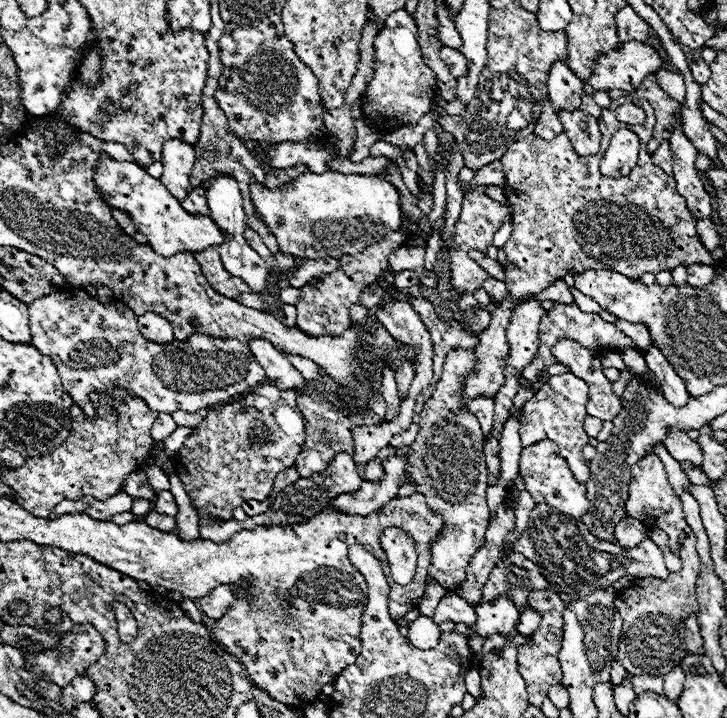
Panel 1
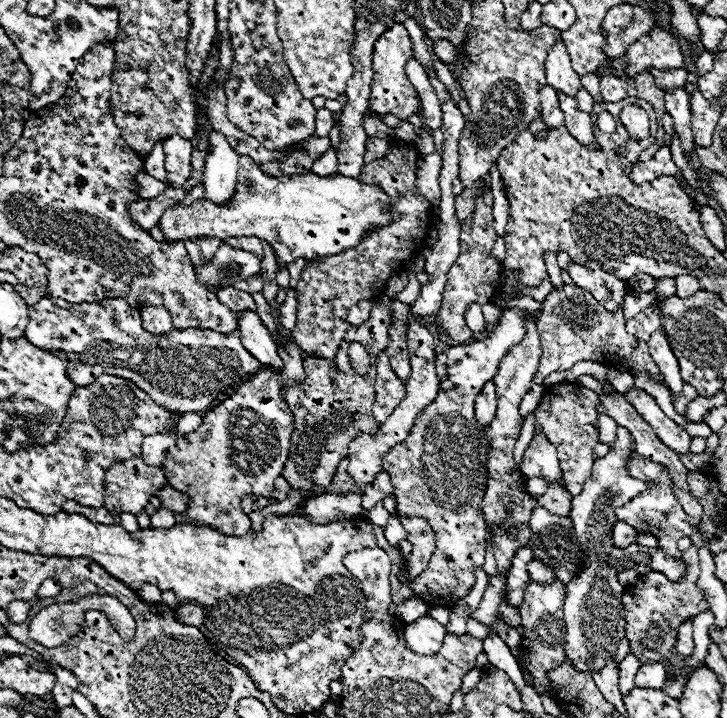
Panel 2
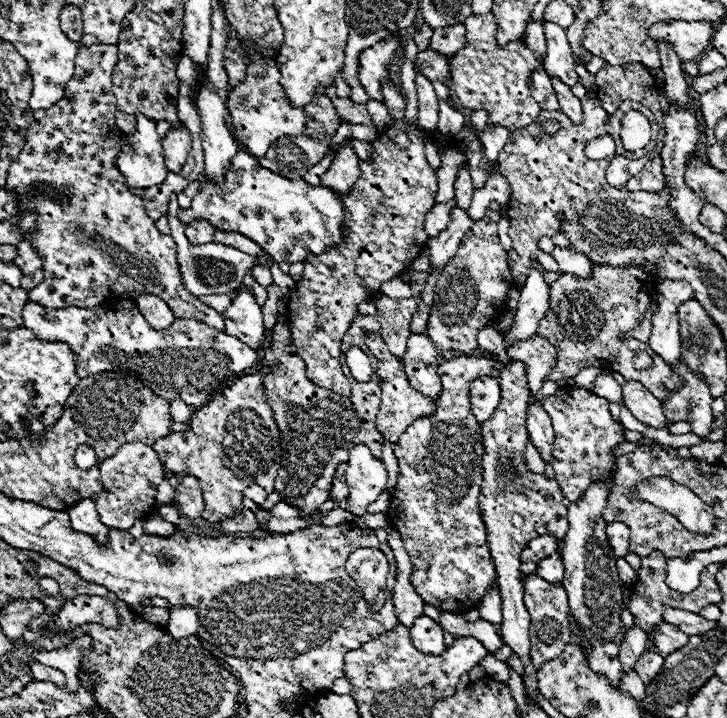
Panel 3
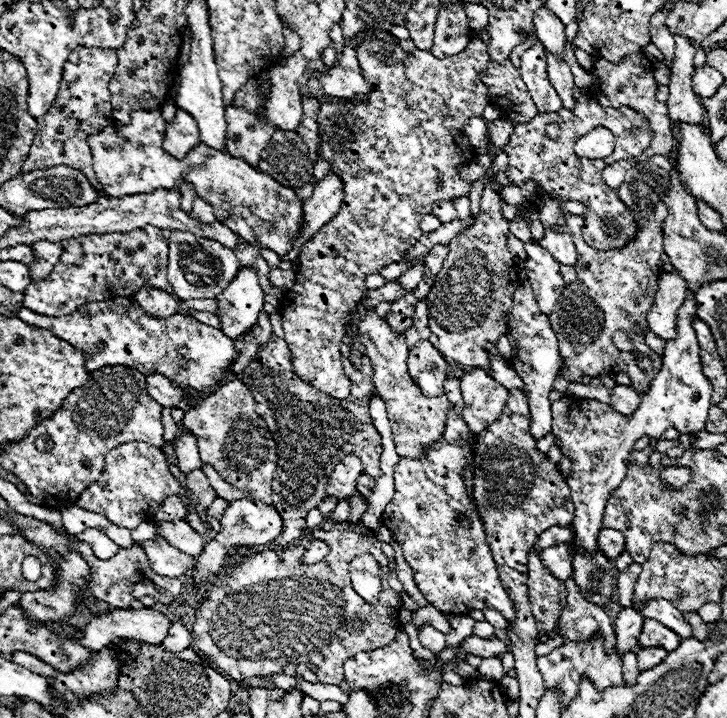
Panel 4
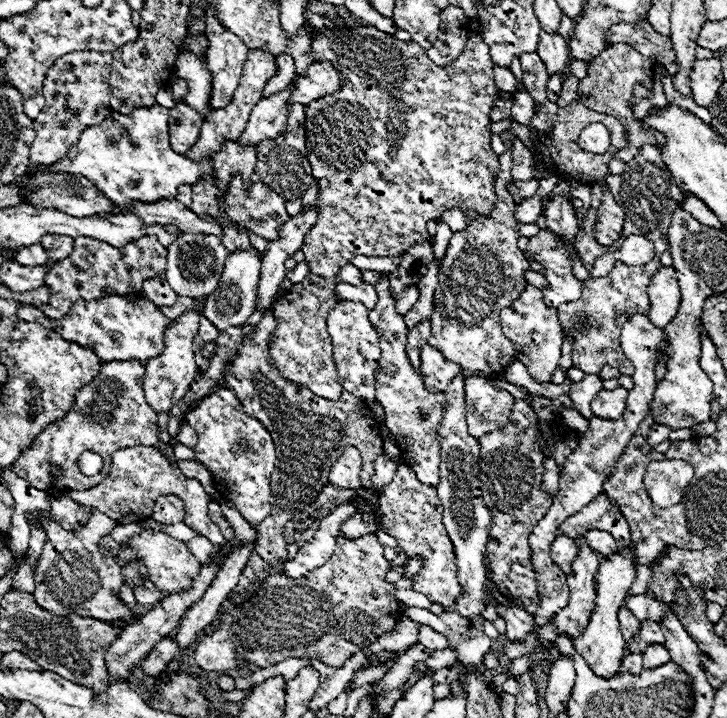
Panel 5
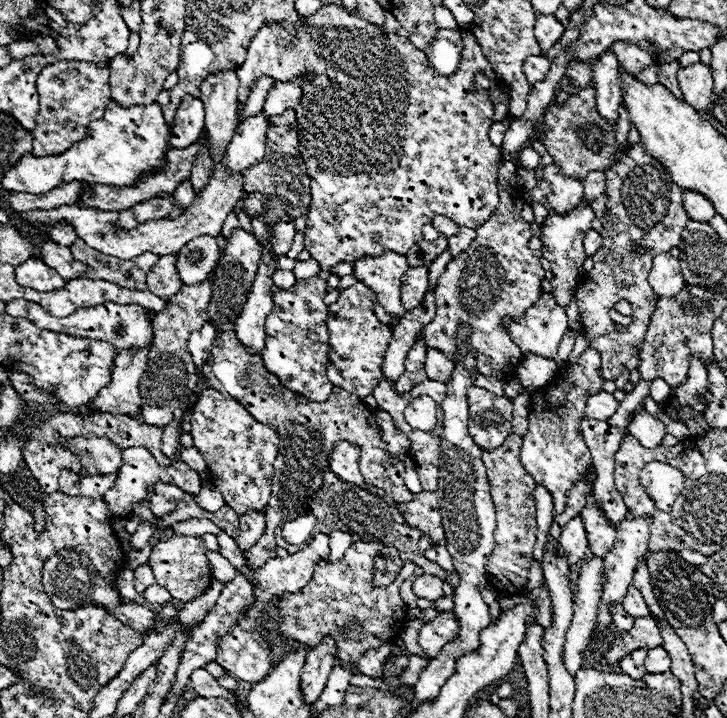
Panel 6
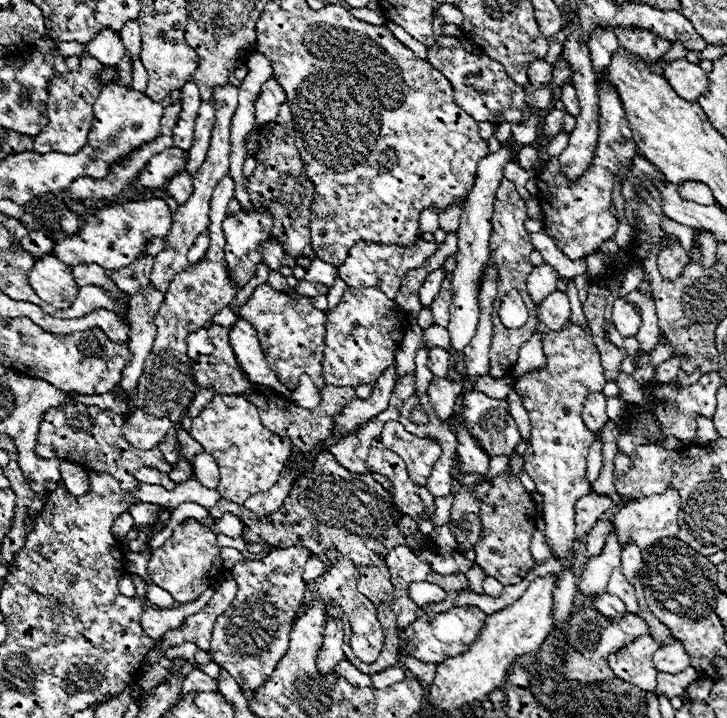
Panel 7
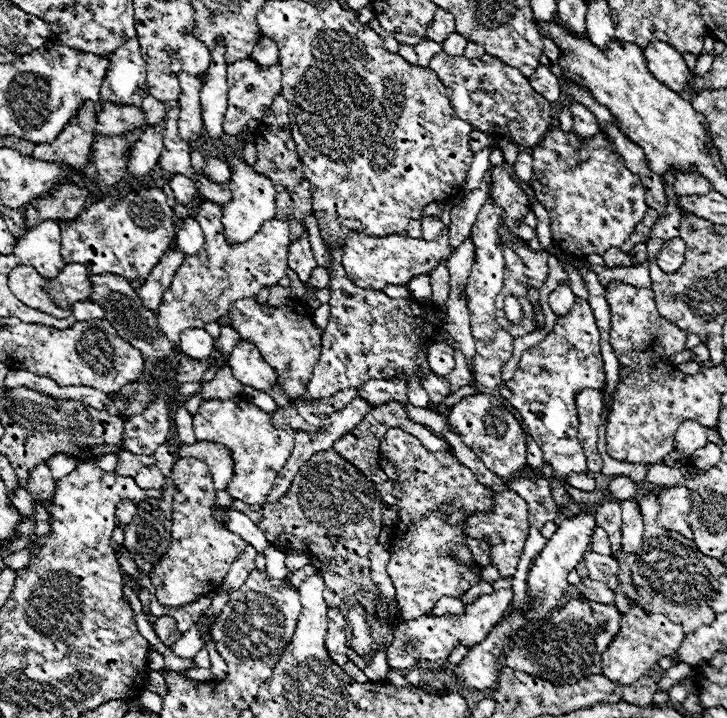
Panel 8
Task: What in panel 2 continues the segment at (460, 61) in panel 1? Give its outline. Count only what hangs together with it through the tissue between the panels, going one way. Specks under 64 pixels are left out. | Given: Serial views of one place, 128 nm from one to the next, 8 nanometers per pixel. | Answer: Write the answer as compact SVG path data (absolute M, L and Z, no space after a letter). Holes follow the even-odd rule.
M436 40L436 42L432 44L432 50L434 50L434 54L436 54L442 62L446 62L446 64L452 64L452 62L456 60L456 50L454 50L454 44L452 44L452 42Z

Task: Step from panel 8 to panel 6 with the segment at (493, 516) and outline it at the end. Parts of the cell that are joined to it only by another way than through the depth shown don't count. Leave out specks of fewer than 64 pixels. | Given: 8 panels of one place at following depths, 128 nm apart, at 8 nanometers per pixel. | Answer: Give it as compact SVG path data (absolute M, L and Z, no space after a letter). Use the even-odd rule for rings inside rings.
M510 434L498 450L482 452L482 460L484 460L488 482L490 482L492 502L498 512L496 530L494 530L494 540L498 546L494 546L490 554L486 572L498 580L498 584L492 584L492 586L510 594L516 594L526 586L526 576L528 576L532 550L536 544L536 530L538 530L536 528L536 502L532 494L536 488L536 482L520 464L520 448L522 448L522 438L516 434Z

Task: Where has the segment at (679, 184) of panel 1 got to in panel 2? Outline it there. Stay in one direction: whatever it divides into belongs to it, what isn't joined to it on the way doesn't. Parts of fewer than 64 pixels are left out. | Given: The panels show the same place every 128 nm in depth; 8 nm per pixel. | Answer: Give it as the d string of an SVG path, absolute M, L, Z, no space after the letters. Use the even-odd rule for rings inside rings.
M672 88L664 94L666 112L674 120L674 128L688 152L694 150L694 136L692 136L692 122L690 122L690 94L686 88Z

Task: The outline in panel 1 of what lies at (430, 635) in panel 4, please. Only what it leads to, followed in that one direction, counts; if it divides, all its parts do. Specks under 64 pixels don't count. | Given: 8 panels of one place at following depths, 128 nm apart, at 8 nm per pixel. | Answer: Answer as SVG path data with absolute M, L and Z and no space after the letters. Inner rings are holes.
M418 616L408 626L408 640L420 650L432 650L440 640L440 628L430 616Z

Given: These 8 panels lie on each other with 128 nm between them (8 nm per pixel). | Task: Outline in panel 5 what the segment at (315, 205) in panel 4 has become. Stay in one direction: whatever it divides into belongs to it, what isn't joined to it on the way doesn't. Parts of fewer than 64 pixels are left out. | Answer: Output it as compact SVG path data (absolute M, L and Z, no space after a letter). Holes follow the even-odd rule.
M316 206L308 212L300 212L284 226L280 226L280 238L270 240L268 248L260 254L262 256L262 276L258 282L258 296L256 296L256 310L268 312L272 308L272 300L280 290L280 284L286 276L284 260L292 258L296 250L304 244L304 234L316 222Z

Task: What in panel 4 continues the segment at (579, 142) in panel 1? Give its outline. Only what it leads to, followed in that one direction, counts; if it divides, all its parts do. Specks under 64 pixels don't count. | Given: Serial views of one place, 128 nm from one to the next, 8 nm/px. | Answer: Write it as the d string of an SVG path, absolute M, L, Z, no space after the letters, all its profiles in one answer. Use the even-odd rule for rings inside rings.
M544 48L544 54L548 58L548 80L552 82L554 90L560 94L562 98L562 104L564 108L572 110L576 100L572 98L572 90L574 90L574 78L572 78L572 72L570 72L570 66L566 64L566 60L560 60L556 58L552 52L548 52Z

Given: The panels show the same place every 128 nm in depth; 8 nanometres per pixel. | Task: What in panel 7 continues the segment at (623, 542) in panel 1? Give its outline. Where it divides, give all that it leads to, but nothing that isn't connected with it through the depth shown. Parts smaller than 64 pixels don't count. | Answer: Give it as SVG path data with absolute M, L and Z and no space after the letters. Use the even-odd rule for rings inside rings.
M596 436L596 440L592 442L590 456L588 456L588 480L590 482L596 480L596 476L602 470L602 464L604 464L604 458L602 458L602 440ZM598 520L596 526L588 532L586 536L586 554L588 556L598 556L604 548L604 542L606 542L606 536L610 534L610 522L608 520Z

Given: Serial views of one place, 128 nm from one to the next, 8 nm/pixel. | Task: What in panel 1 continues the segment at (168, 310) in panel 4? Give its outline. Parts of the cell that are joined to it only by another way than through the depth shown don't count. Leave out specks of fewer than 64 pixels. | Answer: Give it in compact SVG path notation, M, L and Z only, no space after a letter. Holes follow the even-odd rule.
M142 314L138 316L138 330L152 342L160 342L160 344L166 344L166 342L172 342L174 340L174 332L172 332L172 324L162 318L160 314Z

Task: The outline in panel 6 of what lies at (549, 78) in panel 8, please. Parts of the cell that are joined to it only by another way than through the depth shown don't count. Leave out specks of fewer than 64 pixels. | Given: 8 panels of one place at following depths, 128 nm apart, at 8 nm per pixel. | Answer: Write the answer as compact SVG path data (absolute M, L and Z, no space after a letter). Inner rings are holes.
M528 56L524 60L524 74L530 84L542 82L550 70L550 60L546 56Z

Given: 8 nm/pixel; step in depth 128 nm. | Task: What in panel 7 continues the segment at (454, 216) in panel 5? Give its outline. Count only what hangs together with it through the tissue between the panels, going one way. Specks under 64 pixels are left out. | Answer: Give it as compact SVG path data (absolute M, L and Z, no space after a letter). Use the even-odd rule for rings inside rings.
M428 208L428 210L422 210L420 214L420 232L436 232L440 226L438 226L438 212Z

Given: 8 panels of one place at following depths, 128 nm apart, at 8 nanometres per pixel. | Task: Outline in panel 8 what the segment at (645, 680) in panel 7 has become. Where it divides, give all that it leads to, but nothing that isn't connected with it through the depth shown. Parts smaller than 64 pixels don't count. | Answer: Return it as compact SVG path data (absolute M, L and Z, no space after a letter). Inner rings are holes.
M636 606L622 614L620 632L616 634L608 650L602 654L602 674L616 684L634 684L636 680L640 680L640 676L644 676L656 666L658 658L676 652L682 640L684 640L684 630L680 624L670 622L662 614L648 614Z

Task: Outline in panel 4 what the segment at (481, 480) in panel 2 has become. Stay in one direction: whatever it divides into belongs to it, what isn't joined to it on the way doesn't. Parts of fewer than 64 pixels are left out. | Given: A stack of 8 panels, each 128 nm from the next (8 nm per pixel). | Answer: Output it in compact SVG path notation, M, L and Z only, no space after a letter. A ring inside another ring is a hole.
M526 242L526 254L528 282L532 286L540 310L544 314L550 314L566 284L560 274L560 264L556 262L556 258L552 258L548 250L544 250L536 242ZM448 376L446 398L450 402L448 422L444 436L432 444L424 460L400 458L394 468L394 498L382 514L382 524L390 530L394 540L402 548L404 560L414 572L414 582L424 598L444 614L470 614L470 610L494 608L510 624L516 618L516 610L506 590L500 584L496 562L486 544L482 520L470 504L460 472L466 464L468 442L472 432L462 420L462 396L460 380ZM448 442L448 444L440 444ZM464 512L468 522L456 524L456 514Z

